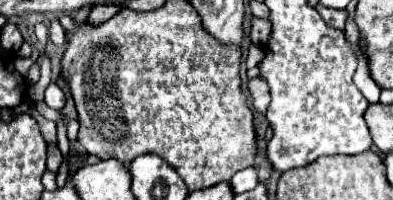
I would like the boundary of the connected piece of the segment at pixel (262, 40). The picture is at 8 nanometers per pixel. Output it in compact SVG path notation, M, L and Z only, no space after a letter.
M253 17L253 27L251 27L251 41L259 47L265 47L271 39L271 23L267 19L257 19Z

